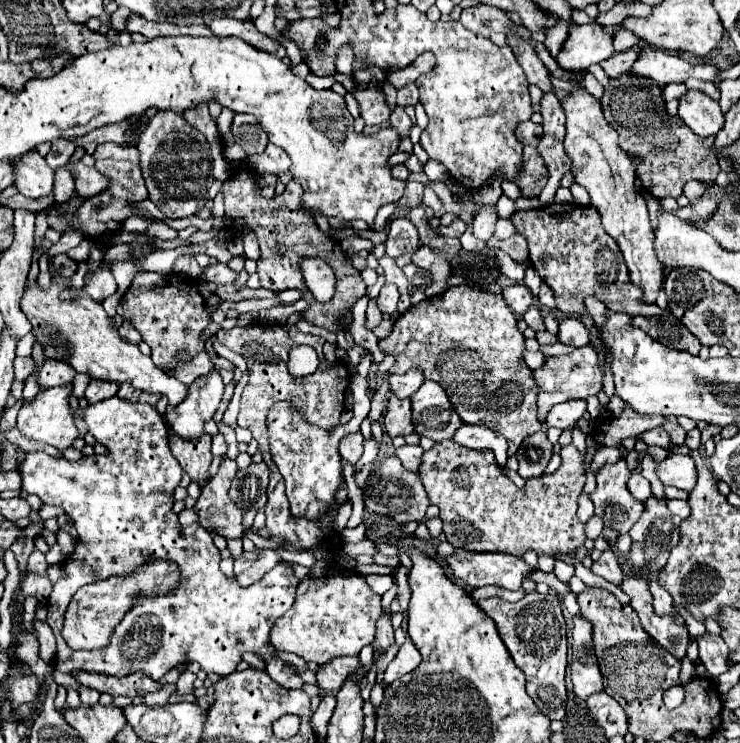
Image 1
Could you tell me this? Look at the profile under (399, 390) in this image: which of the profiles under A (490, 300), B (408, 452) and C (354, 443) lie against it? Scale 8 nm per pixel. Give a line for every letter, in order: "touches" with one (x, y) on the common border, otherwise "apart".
A: touches (409, 369)
B: apart
C: apart

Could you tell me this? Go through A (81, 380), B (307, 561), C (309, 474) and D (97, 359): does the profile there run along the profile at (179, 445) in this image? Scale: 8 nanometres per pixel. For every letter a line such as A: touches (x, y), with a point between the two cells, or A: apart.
A: apart
B: apart
C: apart
D: apart

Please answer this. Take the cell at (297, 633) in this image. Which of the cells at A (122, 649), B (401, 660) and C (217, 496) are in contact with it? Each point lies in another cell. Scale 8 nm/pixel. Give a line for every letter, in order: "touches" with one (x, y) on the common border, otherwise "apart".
A: touches (280, 617)
B: apart
C: apart

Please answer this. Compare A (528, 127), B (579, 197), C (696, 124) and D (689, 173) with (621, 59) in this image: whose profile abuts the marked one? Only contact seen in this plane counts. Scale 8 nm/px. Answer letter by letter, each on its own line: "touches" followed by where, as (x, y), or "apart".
A: apart
B: apart
C: apart
D: touches (619, 75)

